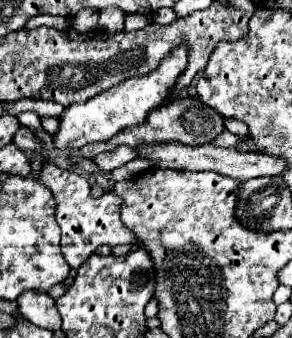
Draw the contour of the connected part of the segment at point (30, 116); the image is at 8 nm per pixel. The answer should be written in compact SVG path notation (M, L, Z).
M19 113L17 119L21 121L23 127L31 127L33 131L39 131L39 129L41 129L41 119L39 119L39 115L35 115L35 113Z

